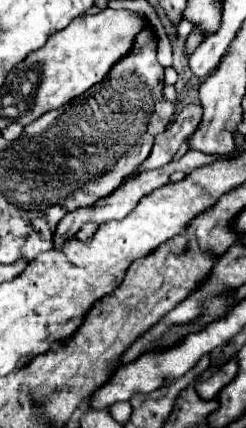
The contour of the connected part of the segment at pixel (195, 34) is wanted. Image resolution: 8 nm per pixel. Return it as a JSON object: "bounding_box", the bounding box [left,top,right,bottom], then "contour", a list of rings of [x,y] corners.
{"bounding_box":[185,29,205,57],"contour":[[[193,29],[191,35],[187,37],[187,43],[185,43],[185,57],[189,57],[189,55],[197,49],[197,45],[203,41],[205,35],[201,35],[201,33],[203,33],[201,29]]]}

